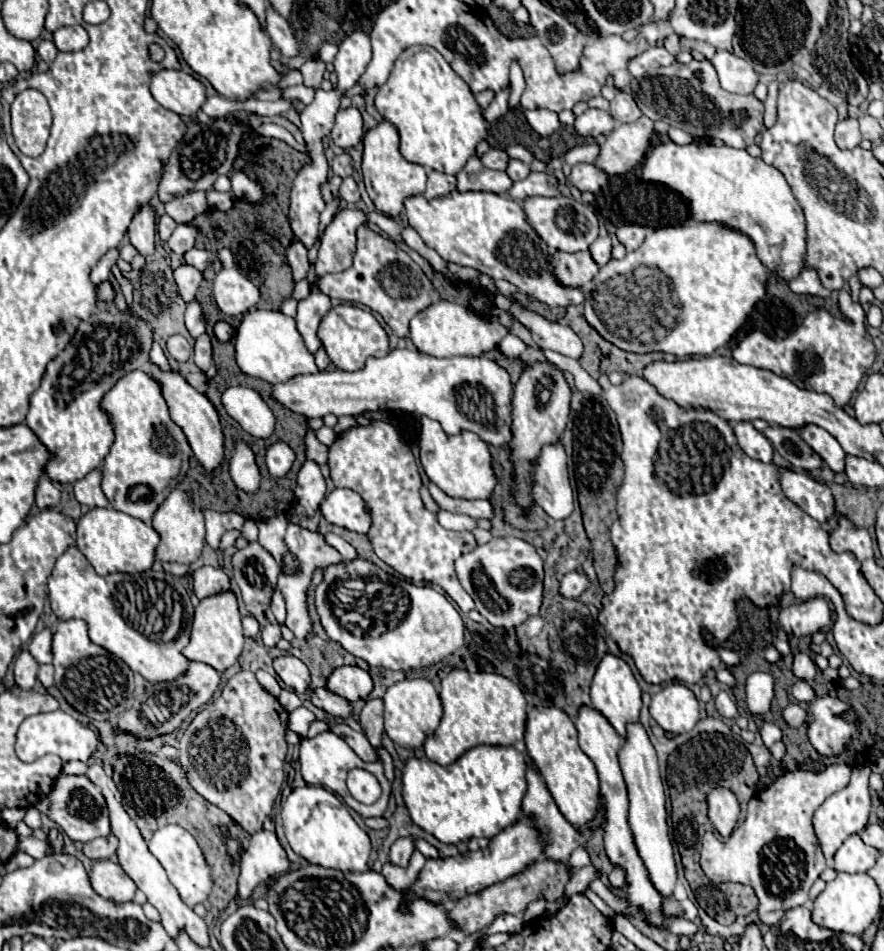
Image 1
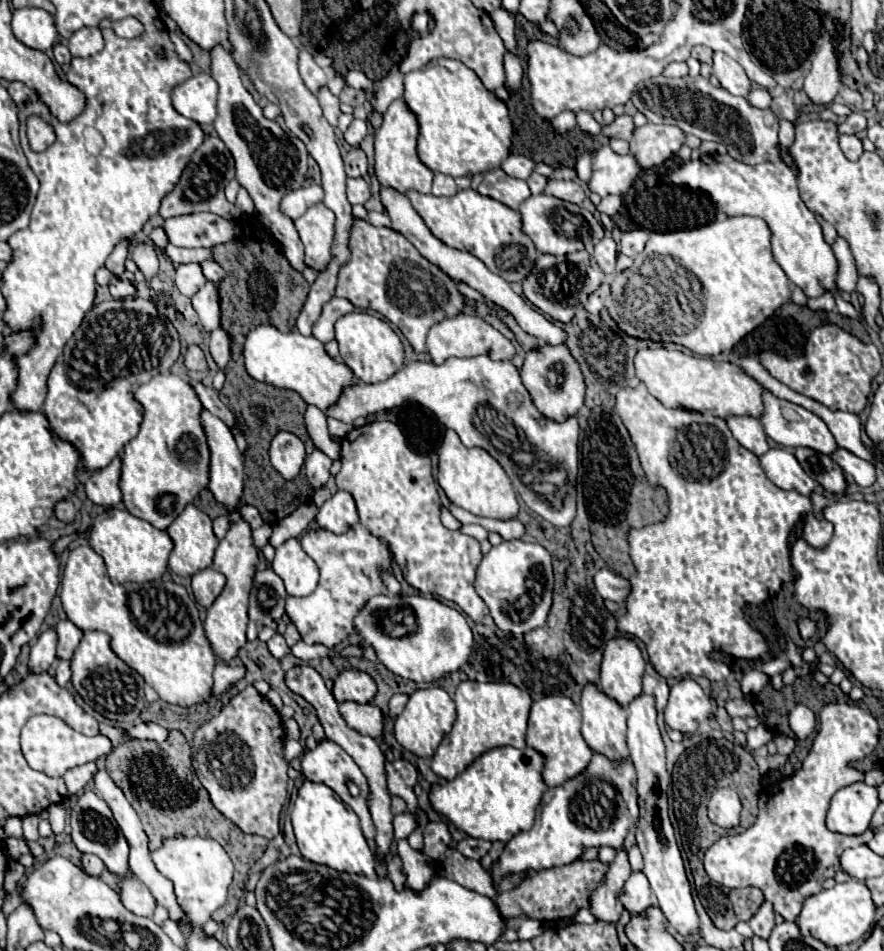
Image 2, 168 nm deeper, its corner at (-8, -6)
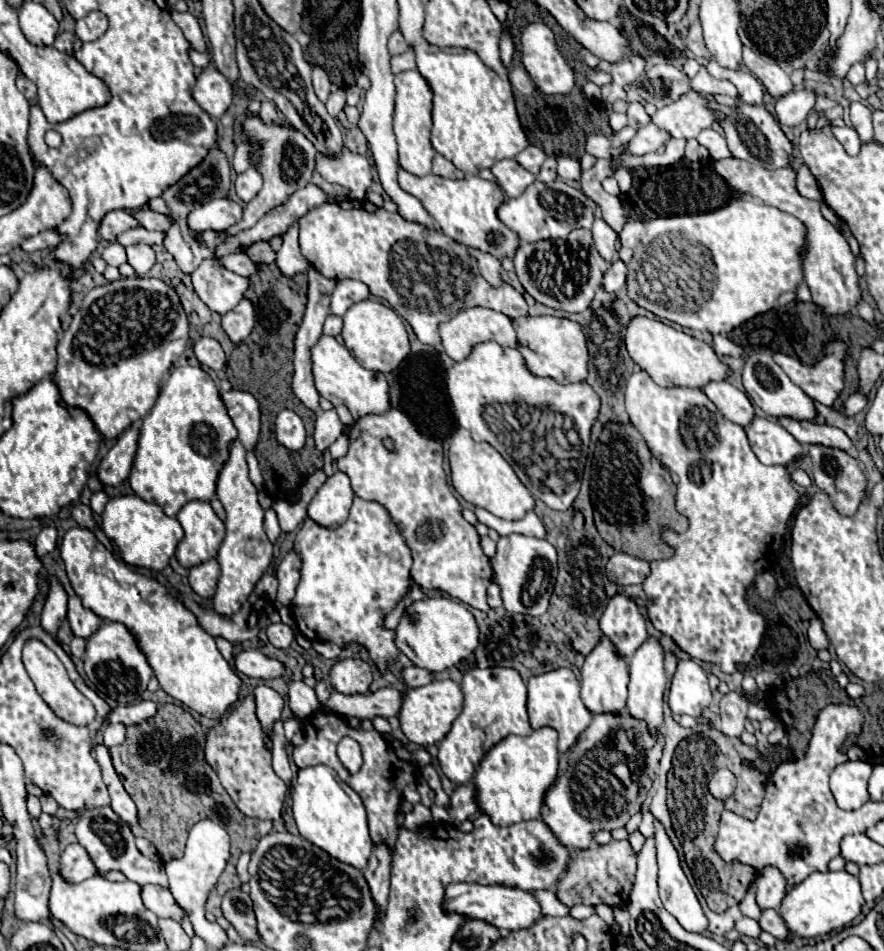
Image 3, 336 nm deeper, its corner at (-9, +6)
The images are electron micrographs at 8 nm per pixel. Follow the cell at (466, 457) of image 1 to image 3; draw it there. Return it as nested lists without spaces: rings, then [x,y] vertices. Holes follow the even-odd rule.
[[[457,428],[451,436],[449,444],[449,466],[451,466],[451,484],[453,488],[473,506],[481,506],[491,514],[505,520],[519,520],[525,512],[533,510],[533,496],[515,476],[513,468],[505,462],[505,458],[485,442],[473,442],[471,434],[465,428]]]

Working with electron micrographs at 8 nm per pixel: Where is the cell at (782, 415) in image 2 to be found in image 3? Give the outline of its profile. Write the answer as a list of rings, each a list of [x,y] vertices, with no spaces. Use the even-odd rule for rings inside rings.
[[[759,352],[759,354],[753,354],[751,358],[745,360],[743,386],[749,394],[749,398],[753,400],[753,404],[759,406],[771,418],[791,418],[791,420],[797,420],[797,422],[803,422],[803,420],[815,422],[817,416],[819,416],[815,402],[799,386],[795,386],[789,380],[789,376],[773,362],[771,352]]]

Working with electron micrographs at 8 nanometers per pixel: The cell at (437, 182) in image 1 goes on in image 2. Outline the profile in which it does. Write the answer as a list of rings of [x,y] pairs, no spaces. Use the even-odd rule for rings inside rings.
[[[434,174],[434,184],[432,184],[432,194],[434,196],[454,196],[458,192],[458,186],[452,176],[446,174]]]

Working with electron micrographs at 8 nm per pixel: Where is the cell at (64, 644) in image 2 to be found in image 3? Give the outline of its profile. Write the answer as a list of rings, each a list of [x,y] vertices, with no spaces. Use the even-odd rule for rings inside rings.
[[[77,596],[69,598],[69,610],[67,610],[67,620],[71,624],[71,632],[73,636],[79,638],[87,638],[91,636],[91,632],[95,632],[95,628],[101,626],[101,618],[95,616],[91,610],[83,608],[81,600]]]

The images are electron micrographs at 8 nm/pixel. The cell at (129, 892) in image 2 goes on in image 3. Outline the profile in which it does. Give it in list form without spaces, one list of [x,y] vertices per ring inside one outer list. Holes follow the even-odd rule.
[[[153,884],[141,886],[141,900],[159,918],[175,918],[177,922],[181,922],[183,918],[183,910],[175,904],[171,892],[161,886],[153,886]]]

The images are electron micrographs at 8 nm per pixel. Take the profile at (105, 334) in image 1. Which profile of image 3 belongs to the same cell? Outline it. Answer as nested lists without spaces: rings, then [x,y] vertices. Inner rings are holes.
[[[135,276],[119,278],[107,286],[93,288],[85,296],[79,312],[71,318],[71,324],[57,344],[59,358],[53,382],[59,388],[63,404],[85,410],[103,438],[117,438],[153,408],[155,396],[159,394],[159,384],[163,384],[165,374],[181,358],[187,346],[187,332],[189,326],[181,302],[175,290],[161,280]]]

